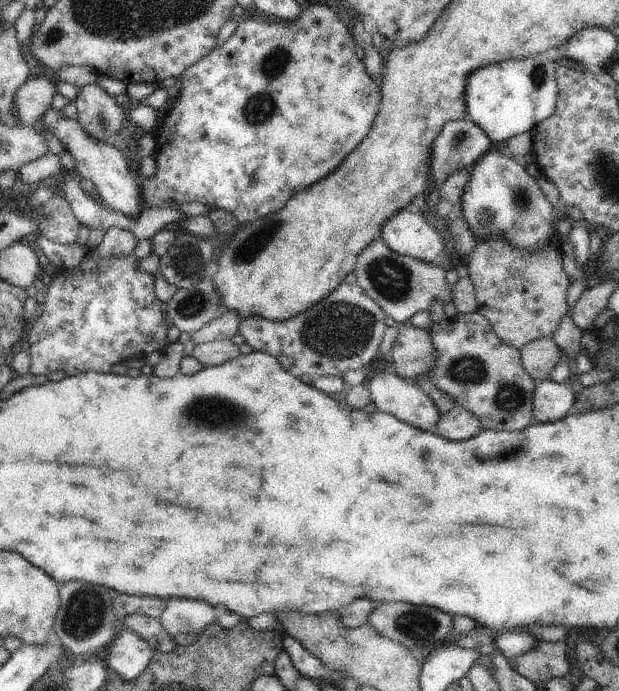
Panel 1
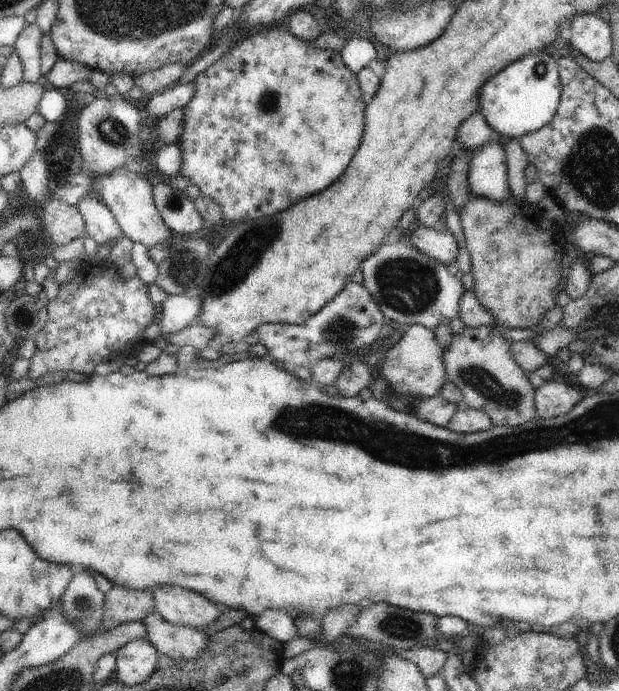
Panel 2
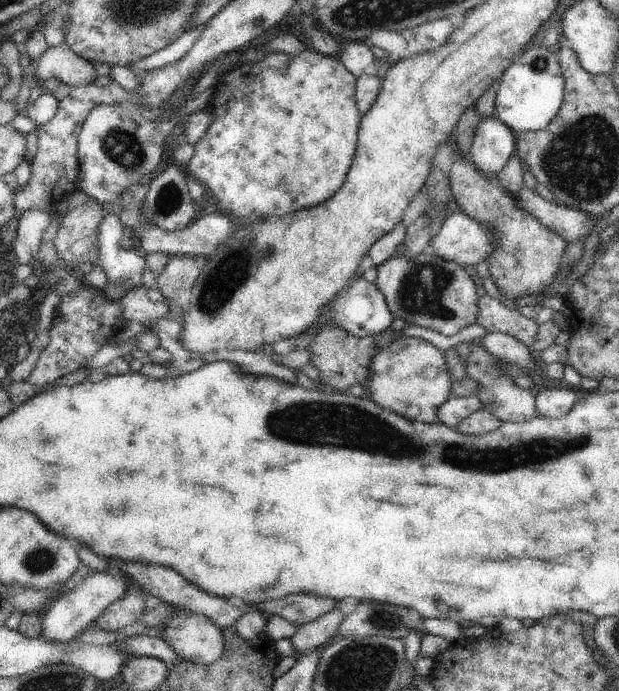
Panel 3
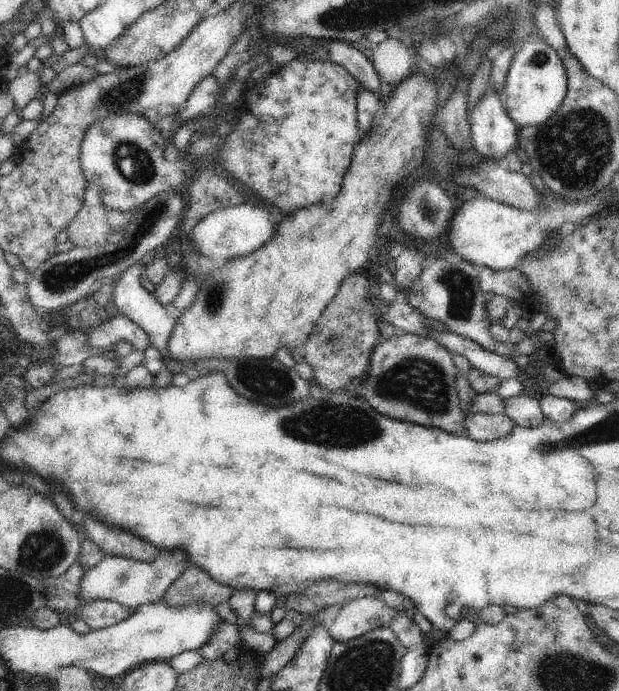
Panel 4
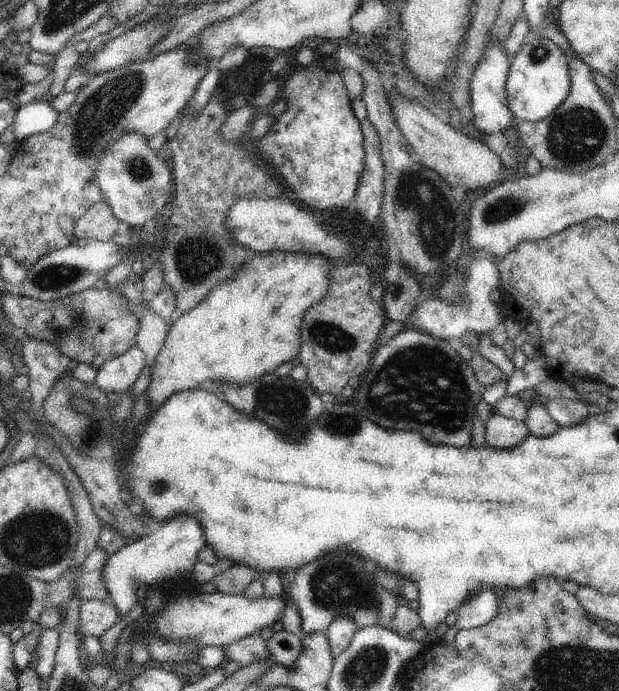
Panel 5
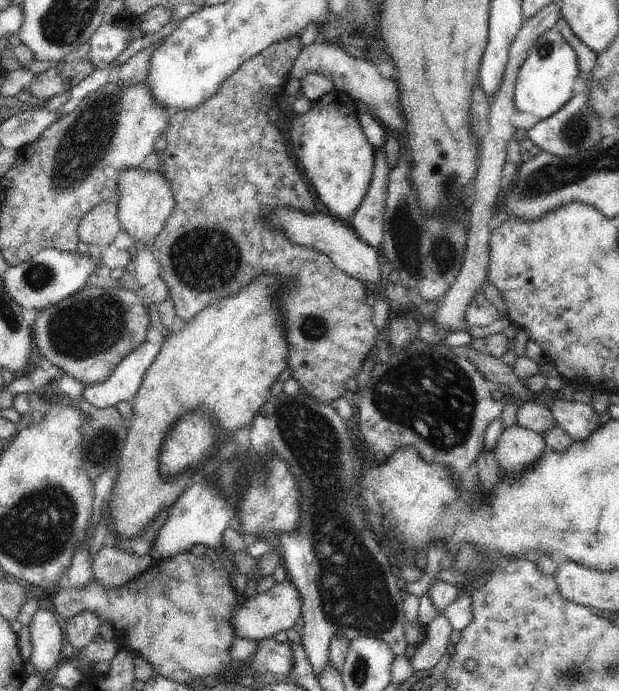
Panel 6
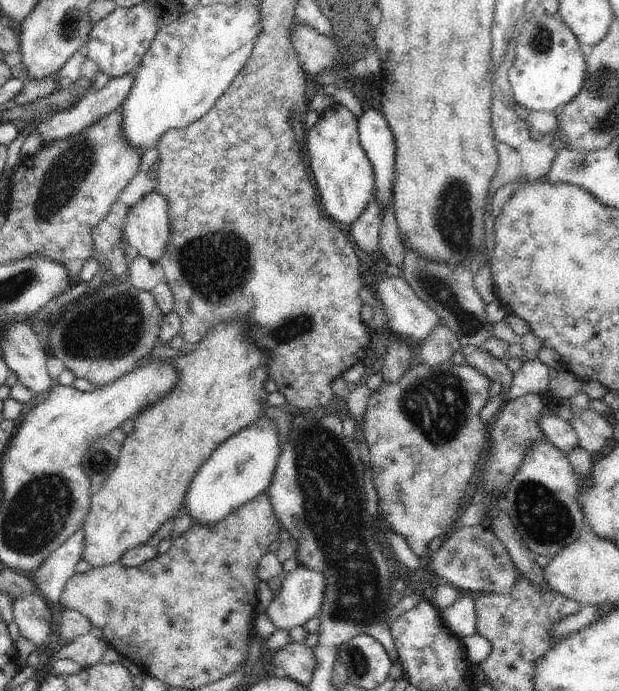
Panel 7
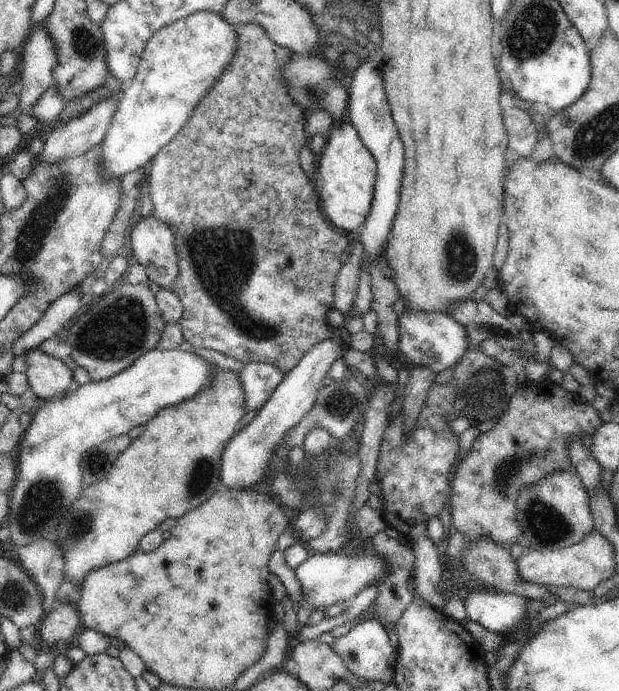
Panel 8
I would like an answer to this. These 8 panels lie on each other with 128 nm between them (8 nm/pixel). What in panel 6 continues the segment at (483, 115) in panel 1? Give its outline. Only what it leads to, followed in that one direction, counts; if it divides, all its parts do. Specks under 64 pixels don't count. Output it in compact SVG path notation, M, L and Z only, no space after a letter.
M556 26L550 28L534 42L518 72L514 92L515 109L521 112L533 112L541 119L549 118L572 99L574 80L580 73L576 52Z

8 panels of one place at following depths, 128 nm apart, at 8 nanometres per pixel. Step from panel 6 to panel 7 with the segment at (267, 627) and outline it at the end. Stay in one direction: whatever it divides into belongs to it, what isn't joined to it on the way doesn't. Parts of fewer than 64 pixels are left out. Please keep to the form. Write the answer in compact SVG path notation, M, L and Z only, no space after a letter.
M300 564L299 568L283 576L282 589L274 594L275 598L268 606L266 613L279 630L289 630L298 625L305 625L320 613L325 600L326 586L327 577L321 571L316 571Z

